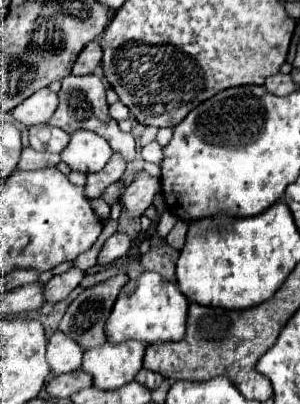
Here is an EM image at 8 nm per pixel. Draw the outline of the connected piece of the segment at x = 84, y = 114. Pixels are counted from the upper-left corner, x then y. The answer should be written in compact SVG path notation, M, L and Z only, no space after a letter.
M67 75L63 79L61 91L59 91L59 107L55 111L55 115L51 117L51 125L59 127L67 133L75 133L79 129L87 129L93 131L97 135L101 135L103 139L107 139L107 143L111 145L111 149L115 153L119 153L127 163L135 159L137 147L135 147L135 139L131 133L123 133L117 125L117 121L109 115L109 105L105 101L105 83L97 77L97 75L83 75L83 77L75 77L75 75Z

